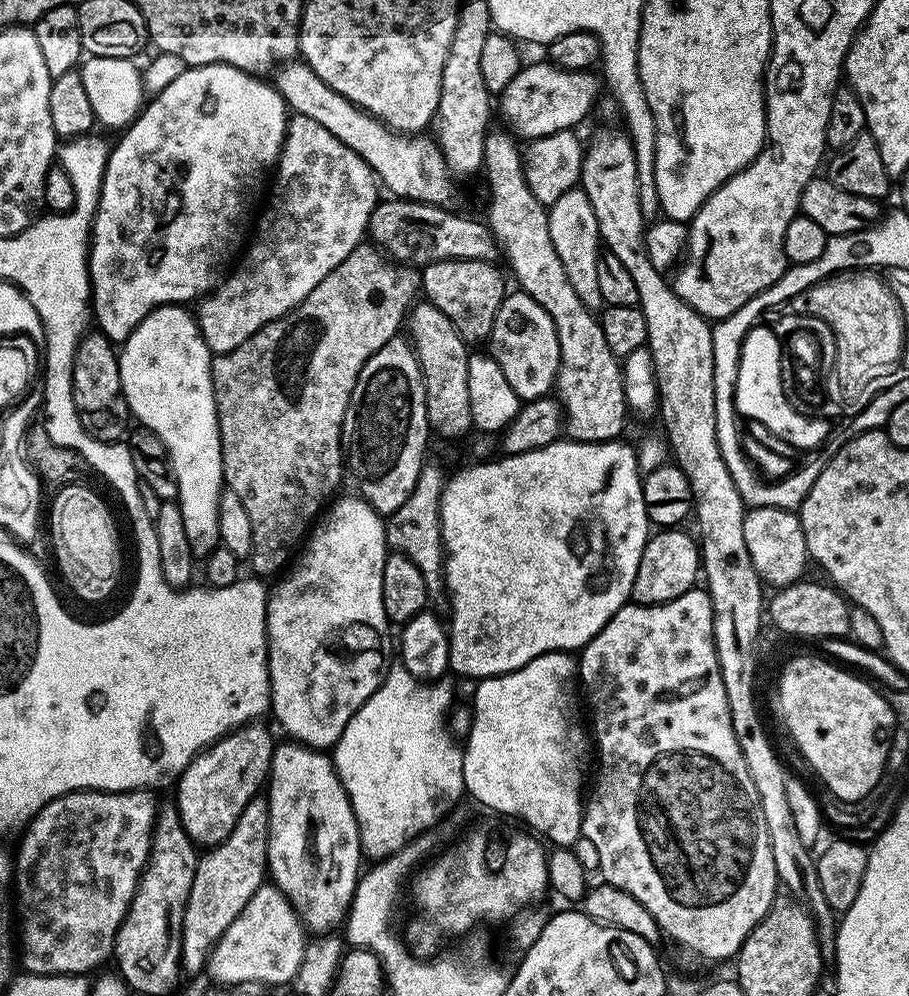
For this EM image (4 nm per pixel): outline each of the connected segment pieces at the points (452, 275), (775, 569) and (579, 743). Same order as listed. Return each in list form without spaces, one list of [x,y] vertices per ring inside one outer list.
[[[439,260],[423,265],[423,295],[460,331],[460,337],[475,346],[479,340],[487,341],[492,335],[498,306],[506,295],[504,280],[495,263],[486,260]]]
[[[762,506],[761,508],[749,507],[744,514],[744,529],[746,530],[746,550],[750,550],[750,562],[754,562],[754,570],[758,570],[761,581],[769,589],[779,590],[797,583],[804,572],[804,567],[810,564],[806,534],[802,530],[799,515],[791,508],[778,506]]]
[[[547,652],[530,662],[526,662],[526,666],[522,666],[518,670],[507,672],[501,676],[483,677],[477,684],[480,685],[477,686],[476,693],[472,696],[472,704],[470,703],[472,728],[466,735],[468,745],[465,743],[462,748],[464,756],[464,787],[467,795],[469,797],[472,795],[482,807],[489,808],[492,812],[501,812],[504,816],[517,816],[518,819],[525,820],[529,824],[525,825],[533,833],[543,837],[549,845],[558,848],[572,848],[575,845],[575,840],[579,841],[581,839],[584,827],[584,800],[582,799],[586,792],[584,771],[588,768],[588,756],[590,760],[590,732],[586,727],[586,716],[582,711],[582,700],[578,695],[577,657],[566,652]]]

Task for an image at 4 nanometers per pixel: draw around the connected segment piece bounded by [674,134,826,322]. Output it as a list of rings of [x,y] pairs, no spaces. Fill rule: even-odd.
[[[766,134],[766,143],[752,161],[738,174],[729,176],[728,181],[692,216],[688,224],[688,243],[686,251],[675,269],[674,287],[678,295],[690,307],[709,322],[725,320],[734,314],[750,298],[762,294],[778,278],[782,278],[790,265],[784,253],[786,226],[800,212],[800,199],[806,186],[821,171],[826,148],[786,148],[782,142],[776,142],[776,134]]]

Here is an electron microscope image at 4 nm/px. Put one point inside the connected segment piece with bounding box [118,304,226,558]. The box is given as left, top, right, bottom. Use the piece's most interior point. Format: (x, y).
(166, 368)

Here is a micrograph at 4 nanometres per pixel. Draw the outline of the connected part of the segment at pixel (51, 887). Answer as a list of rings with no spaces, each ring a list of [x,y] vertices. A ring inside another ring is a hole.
[[[135,788],[133,792],[102,792],[85,790],[68,792],[50,801],[23,829],[24,837],[20,840],[20,849],[14,852],[14,896],[20,899],[18,904],[18,960],[24,963],[23,971],[33,976],[71,976],[73,974],[95,973],[99,964],[109,963],[116,950],[116,932],[122,926],[126,914],[130,910],[130,902],[136,893],[140,881],[140,873],[148,864],[150,846],[152,845],[152,828],[156,824],[158,800],[151,796],[151,791]]]

